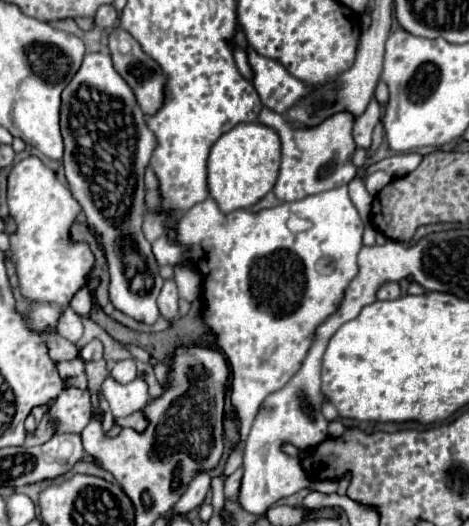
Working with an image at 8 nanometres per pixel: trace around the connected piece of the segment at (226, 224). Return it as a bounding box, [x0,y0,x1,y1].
[153,185,365,475]

